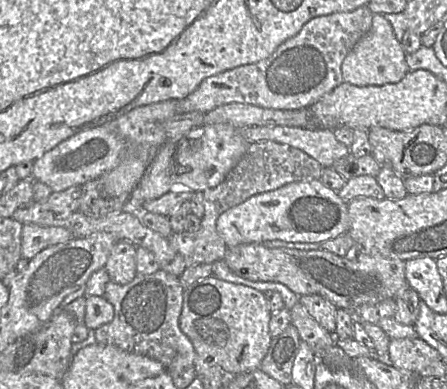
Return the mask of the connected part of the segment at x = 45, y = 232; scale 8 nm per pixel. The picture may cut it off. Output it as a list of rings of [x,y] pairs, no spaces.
[[[24,223],[21,233],[21,255],[30,260],[43,249],[73,239],[71,231],[60,226]]]

